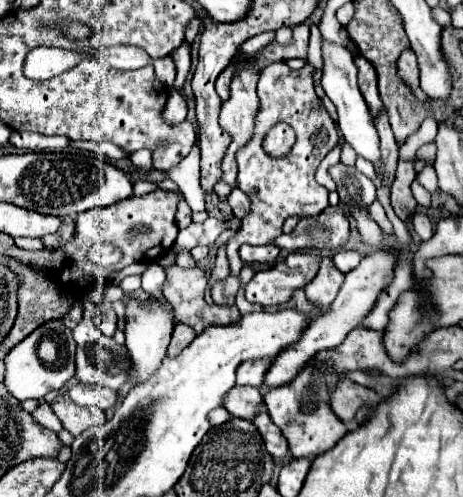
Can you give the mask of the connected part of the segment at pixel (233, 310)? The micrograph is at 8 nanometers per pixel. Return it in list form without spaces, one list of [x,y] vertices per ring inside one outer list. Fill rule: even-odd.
[[[170,265],[166,267],[166,287],[164,287],[164,297],[172,303],[174,307],[174,315],[178,315],[180,323],[186,323],[190,327],[194,327],[194,331],[200,334],[204,329],[212,327],[212,325],[232,325],[240,319],[240,311],[236,305],[228,307],[228,305],[209,305],[204,301],[204,290],[208,283],[208,277],[204,269],[200,269],[198,265],[194,267],[180,267],[180,265]],[[178,309],[178,313],[176,313]]]

